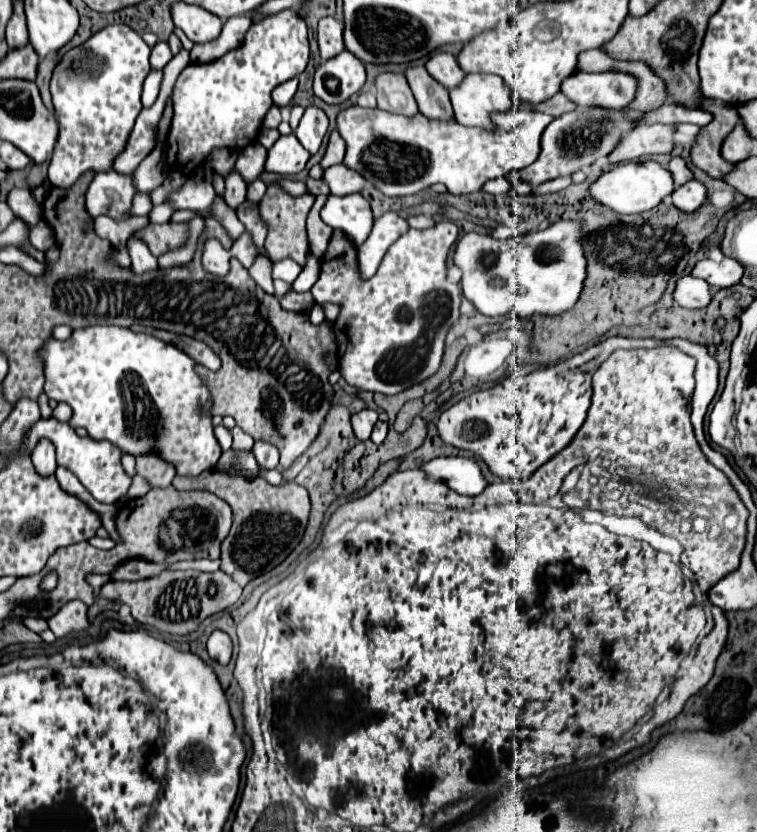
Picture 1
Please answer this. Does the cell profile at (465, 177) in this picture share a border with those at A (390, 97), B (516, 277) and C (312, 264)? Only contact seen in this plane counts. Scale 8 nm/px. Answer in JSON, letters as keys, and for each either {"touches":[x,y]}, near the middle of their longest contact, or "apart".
{"A":{"touches":[396,112]},"B":"apart","C":"apart"}

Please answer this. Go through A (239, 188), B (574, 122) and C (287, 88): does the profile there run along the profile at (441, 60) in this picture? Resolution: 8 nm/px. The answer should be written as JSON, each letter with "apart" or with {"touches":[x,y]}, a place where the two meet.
{"A":"apart","B":"apart","C":"apart"}

